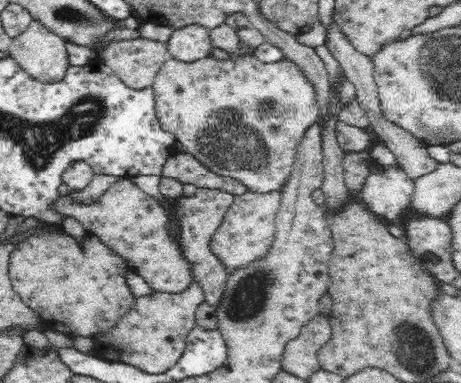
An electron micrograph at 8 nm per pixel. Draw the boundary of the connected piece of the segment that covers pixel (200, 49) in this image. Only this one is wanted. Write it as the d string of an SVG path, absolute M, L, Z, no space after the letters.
M192 25L173 30L170 39L165 41L165 48L171 59L182 63L194 63L208 56L213 45L208 29Z

